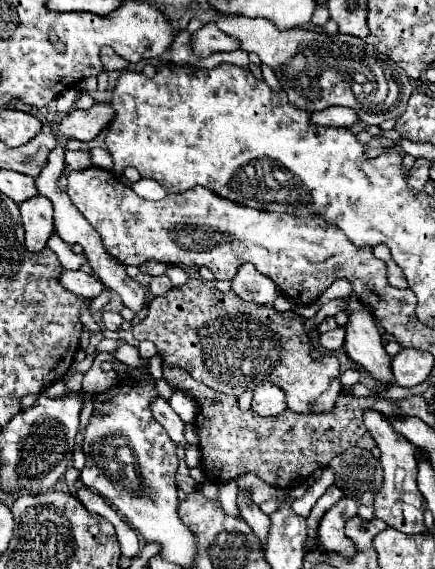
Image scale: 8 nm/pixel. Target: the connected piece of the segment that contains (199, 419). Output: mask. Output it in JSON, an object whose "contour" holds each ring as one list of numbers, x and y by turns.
{"contour":[[163,366,163,378,173,392,189,394,199,406,193,426,199,436,203,474,205,478,213,478,213,484,223,484,243,474,255,474,275,488,297,488,305,484,315,470,325,468,335,454,345,452,349,446,375,448,373,436,363,424,363,408,391,408,389,402,373,396,351,398,341,394,331,412,297,414,287,408,279,416,265,418,253,414,253,410,241,410,235,396,199,384,187,370,179,370,179,366]]}

